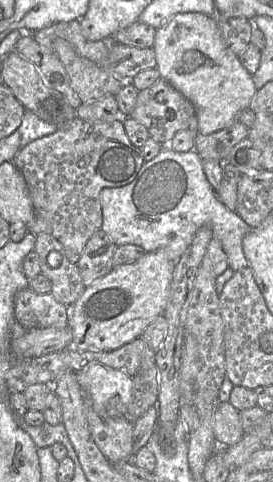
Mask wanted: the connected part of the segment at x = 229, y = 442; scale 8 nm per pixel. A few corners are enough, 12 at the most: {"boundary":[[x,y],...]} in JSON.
{"boundary":[[229,402],[216,407],[213,432],[219,446],[245,435],[239,412]]}

